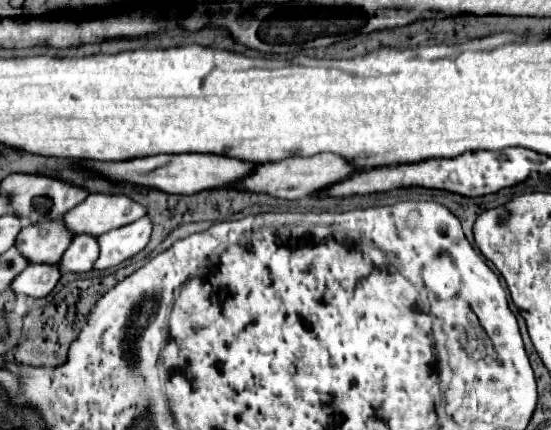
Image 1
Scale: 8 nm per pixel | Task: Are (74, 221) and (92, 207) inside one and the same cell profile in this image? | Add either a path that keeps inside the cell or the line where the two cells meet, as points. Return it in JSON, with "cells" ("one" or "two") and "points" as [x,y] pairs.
{"cells":"one","points":[[82,211]]}

